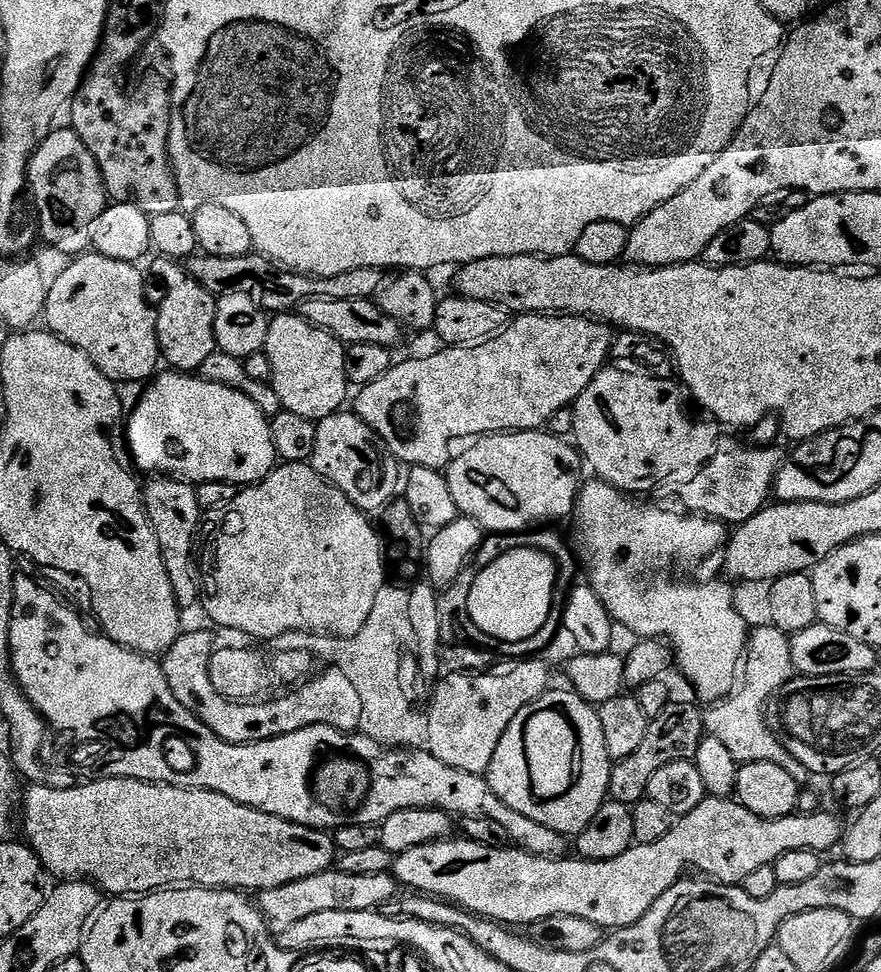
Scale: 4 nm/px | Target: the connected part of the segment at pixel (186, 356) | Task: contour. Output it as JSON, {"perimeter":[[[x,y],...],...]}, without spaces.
{"perimeter":[[[153,259],[152,272],[164,283],[164,297],[156,308],[156,333],[160,355],[169,369],[189,374],[199,373],[202,362],[218,349],[214,334],[217,297],[192,277],[187,267],[175,260]]]}

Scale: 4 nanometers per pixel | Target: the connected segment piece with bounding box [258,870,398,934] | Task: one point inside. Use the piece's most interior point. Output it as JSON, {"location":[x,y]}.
{"location":[282,906]}

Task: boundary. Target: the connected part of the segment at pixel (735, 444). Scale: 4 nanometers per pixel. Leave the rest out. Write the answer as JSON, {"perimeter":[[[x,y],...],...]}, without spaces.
{"perimeter":[[[721,439],[714,458],[700,471],[700,476],[679,489],[680,500],[689,504],[693,513],[728,526],[739,526],[754,518],[754,514],[761,512],[769,503],[776,475],[785,459],[785,453],[776,448],[747,448],[736,440]]]}

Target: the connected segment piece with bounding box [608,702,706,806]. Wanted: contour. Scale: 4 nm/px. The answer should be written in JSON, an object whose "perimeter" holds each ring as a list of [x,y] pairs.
{"perimeter":[[[673,702],[666,710],[662,710],[662,714],[658,714],[658,718],[649,720],[642,746],[638,746],[638,750],[634,750],[630,758],[622,758],[613,763],[608,787],[609,797],[619,804],[636,804],[647,797],[650,778],[654,778],[654,773],[662,770],[662,766],[679,760],[695,761],[698,748],[706,735],[703,716],[699,707],[696,709],[692,704]]]}

